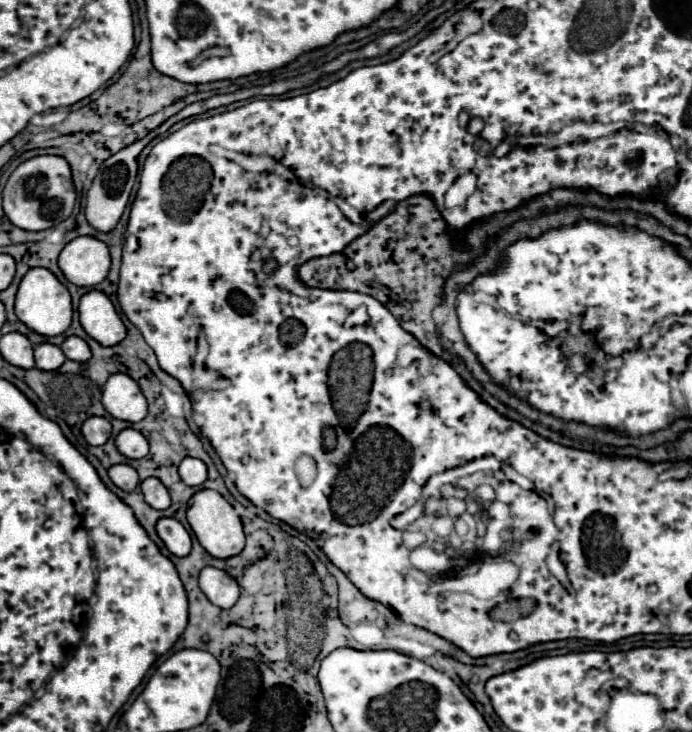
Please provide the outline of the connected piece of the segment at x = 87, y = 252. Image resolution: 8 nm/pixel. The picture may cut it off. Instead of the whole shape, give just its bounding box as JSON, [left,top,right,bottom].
[59,236,109,286]

